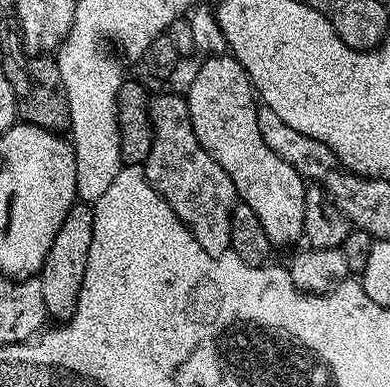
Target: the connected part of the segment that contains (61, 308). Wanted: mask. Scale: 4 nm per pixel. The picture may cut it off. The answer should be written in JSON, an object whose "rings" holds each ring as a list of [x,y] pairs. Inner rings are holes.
{"rings":[[[76,204],[72,206],[65,216],[65,224],[61,224],[61,228],[53,240],[53,248],[49,248],[49,256],[45,256],[45,264],[37,275],[37,289],[45,296],[48,319],[69,319],[77,308],[81,284],[85,280],[85,264],[89,256],[89,244],[93,244],[94,215],[95,211],[90,205]]]}

